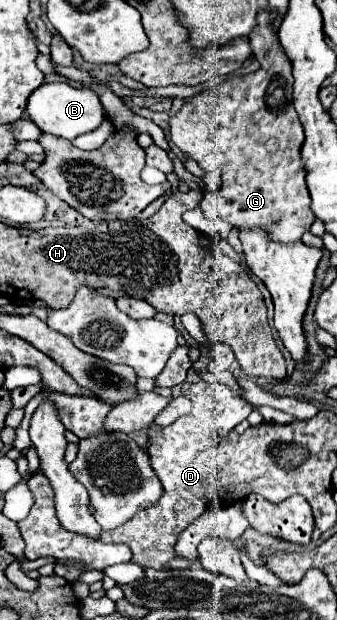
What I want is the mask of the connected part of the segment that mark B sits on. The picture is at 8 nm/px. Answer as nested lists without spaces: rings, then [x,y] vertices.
[[[63,81],[61,83],[43,83],[39,87],[39,91],[35,91],[29,97],[27,115],[33,119],[33,123],[43,133],[51,133],[51,135],[63,137],[63,139],[75,139],[83,133],[89,133],[89,131],[97,129],[105,119],[105,111],[99,101],[99,95],[93,89],[87,89],[87,87],[75,89]]]

